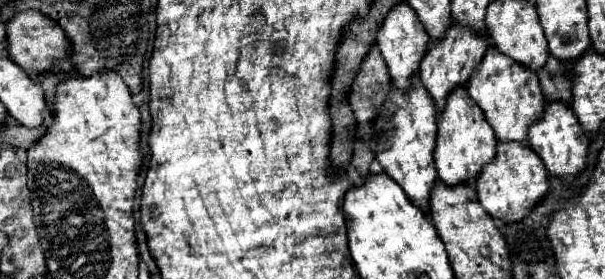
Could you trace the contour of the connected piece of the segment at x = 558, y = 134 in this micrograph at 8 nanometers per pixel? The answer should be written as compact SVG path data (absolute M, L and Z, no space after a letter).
M547 101L543 115L529 127L529 145L541 157L551 175L573 179L585 167L589 137L579 127L579 121L569 105L561 101Z

